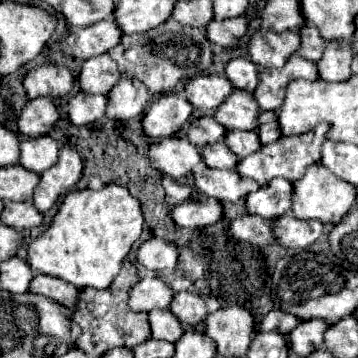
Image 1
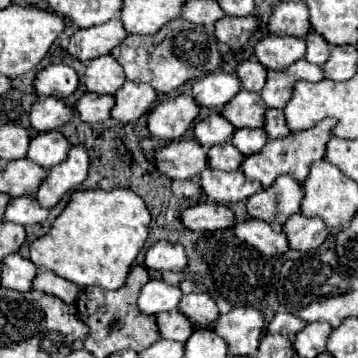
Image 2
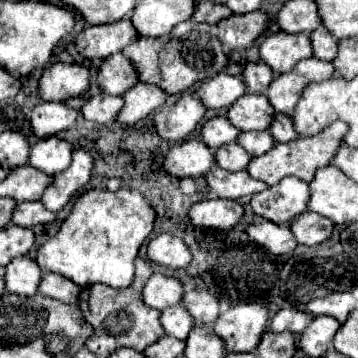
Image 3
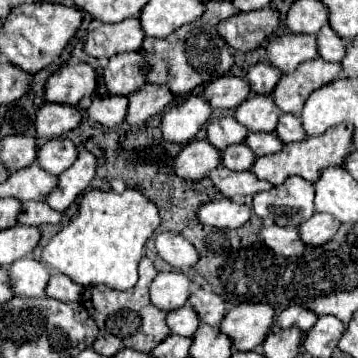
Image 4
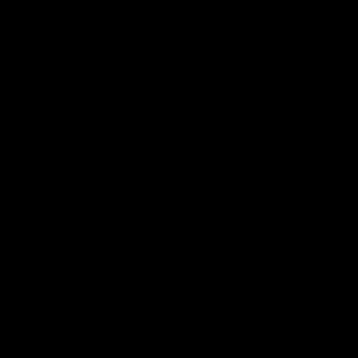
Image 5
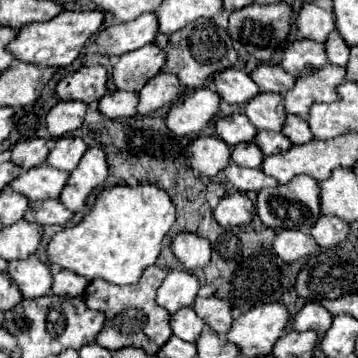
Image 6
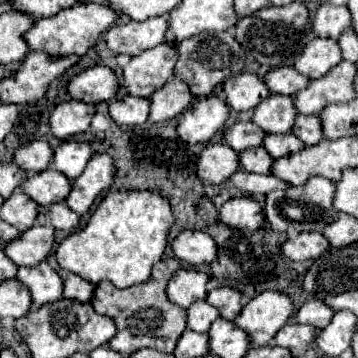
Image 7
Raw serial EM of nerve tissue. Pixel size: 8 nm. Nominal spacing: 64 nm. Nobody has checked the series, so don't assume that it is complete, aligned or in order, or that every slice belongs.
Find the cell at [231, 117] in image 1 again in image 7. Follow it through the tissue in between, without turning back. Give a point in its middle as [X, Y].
[277, 115]

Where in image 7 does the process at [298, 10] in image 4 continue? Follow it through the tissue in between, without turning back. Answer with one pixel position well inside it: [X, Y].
[329, 22]

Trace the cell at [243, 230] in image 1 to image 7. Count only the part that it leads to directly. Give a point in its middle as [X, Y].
[304, 247]

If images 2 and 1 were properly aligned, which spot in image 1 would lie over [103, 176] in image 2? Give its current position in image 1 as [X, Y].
[101, 176]

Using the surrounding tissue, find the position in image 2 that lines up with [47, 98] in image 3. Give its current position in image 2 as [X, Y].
[49, 96]

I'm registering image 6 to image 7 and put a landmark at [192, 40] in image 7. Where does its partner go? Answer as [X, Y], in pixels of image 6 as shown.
[189, 33]

